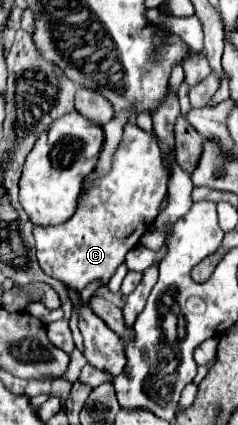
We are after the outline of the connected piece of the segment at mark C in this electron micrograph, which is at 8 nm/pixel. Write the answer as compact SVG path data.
M127 124L123 142L113 156L111 172L91 184L71 220L51 228L33 228L43 272L75 290L83 290L97 278L109 282L117 266L125 260L125 254L139 244L157 218L159 206L167 196L167 182L169 172L165 170L155 136L135 124Z

